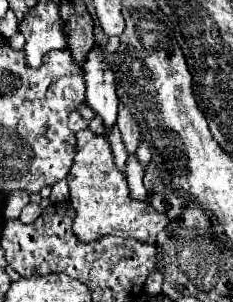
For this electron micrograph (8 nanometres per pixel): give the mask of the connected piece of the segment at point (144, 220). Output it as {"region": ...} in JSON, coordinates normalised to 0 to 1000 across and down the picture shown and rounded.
{"region":[[[378,427],[326,440],[326,520],[283,599],[300,619],[300,672],[326,699],[318,778],[361,805],[412,798],[446,778],[498,778],[661,811],[670,778],[730,732],[712,712],[670,705],[635,666],[558,659],[541,586],[489,546],[481,500],[446,447],[403,447]]]}

